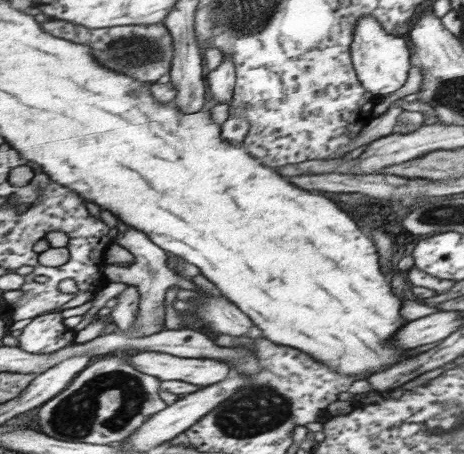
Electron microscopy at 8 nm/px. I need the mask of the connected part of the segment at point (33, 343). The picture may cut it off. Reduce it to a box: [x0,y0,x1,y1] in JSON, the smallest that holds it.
[17,311,77,354]

